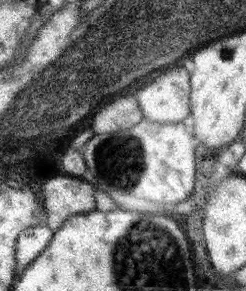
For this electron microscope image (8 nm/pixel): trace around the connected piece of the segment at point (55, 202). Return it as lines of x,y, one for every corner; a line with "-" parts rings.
66,174
50,177
43,184
43,205
47,210
44,224
56,232
68,216
93,211
97,205
95,191
93,185
78,177

